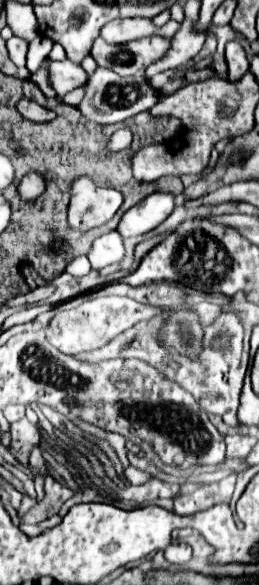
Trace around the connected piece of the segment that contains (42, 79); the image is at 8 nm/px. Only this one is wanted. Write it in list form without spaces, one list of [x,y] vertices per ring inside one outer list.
[[[47,62],[42,63],[38,71],[33,73],[30,80],[36,83],[39,87],[42,87],[42,91],[48,95],[48,97],[56,97],[56,93],[48,87],[48,64]]]

